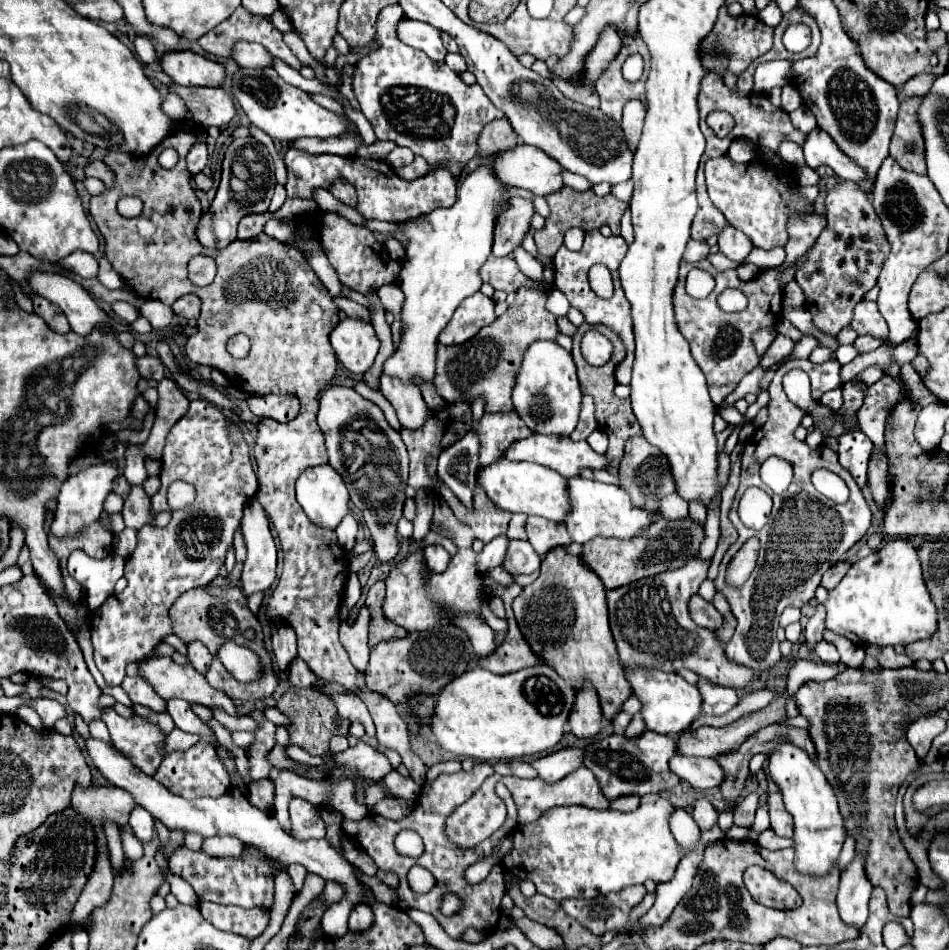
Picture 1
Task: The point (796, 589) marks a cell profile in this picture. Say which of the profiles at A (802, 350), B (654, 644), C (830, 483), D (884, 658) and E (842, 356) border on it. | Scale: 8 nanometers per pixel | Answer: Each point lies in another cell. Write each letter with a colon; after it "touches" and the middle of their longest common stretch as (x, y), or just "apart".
A: touches (799, 357)
B: touches (737, 662)
C: touches (824, 495)
D: apart
E: touches (837, 361)

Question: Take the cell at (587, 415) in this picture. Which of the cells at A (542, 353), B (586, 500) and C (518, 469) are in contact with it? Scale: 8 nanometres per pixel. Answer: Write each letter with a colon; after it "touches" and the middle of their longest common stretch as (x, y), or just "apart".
A: touches (578, 415)
B: apart
C: apart

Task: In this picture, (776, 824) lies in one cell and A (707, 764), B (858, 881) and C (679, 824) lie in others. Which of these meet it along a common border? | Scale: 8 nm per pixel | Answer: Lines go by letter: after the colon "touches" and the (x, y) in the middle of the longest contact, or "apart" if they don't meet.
A: apart
B: apart
C: apart

